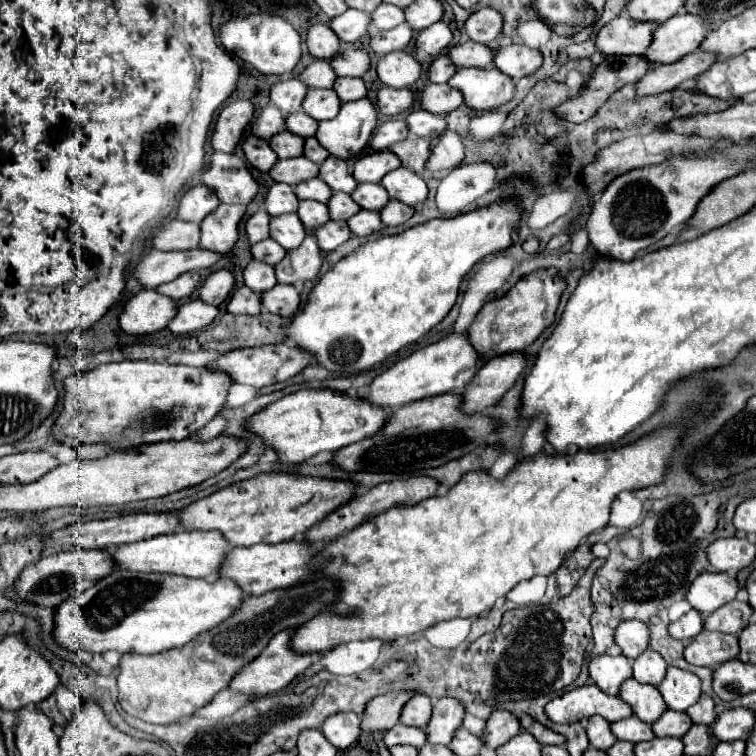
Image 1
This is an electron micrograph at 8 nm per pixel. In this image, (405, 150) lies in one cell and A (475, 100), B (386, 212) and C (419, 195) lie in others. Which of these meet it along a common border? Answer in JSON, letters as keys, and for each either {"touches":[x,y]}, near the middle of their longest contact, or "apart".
{"A":"apart","B":"apart","C":{"touches":[411,170]}}

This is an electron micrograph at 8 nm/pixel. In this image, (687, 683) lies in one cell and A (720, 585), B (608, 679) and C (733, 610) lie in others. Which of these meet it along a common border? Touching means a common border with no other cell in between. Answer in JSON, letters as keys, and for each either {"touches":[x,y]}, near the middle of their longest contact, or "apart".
{"A":"apart","B":"apart","C":"apart"}

